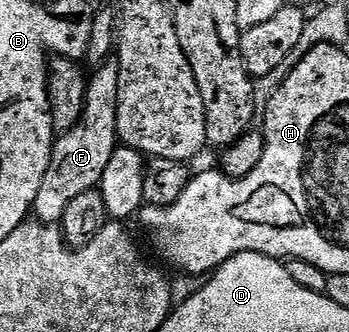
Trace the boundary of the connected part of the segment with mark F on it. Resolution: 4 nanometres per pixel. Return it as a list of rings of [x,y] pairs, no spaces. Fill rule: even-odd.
[[[105,59],[92,70],[93,73],[88,74],[83,115],[79,115],[79,123],[75,123],[71,131],[60,134],[54,140],[49,170],[47,175],[43,175],[43,183],[39,183],[39,195],[32,208],[36,220],[42,223],[60,222],[63,211],[67,211],[69,204],[78,195],[100,186],[103,171],[107,171],[107,162],[119,148],[117,108],[120,70],[121,65],[118,61]]]

